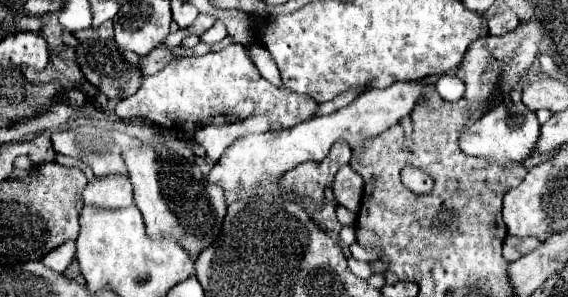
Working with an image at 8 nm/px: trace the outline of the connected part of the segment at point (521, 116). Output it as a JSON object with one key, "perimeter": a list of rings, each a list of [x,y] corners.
{"perimeter":[[[500,104],[482,116],[476,124],[472,124],[464,134],[460,134],[460,148],[470,156],[490,158],[498,164],[522,164],[534,152],[538,134],[538,118],[524,104]]]}

